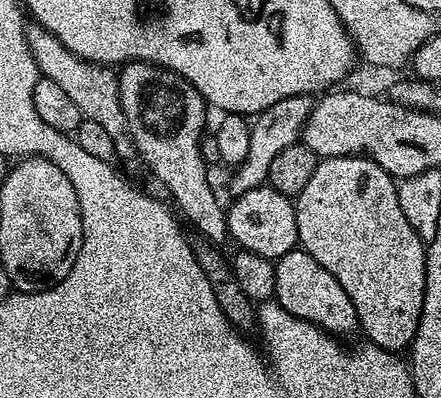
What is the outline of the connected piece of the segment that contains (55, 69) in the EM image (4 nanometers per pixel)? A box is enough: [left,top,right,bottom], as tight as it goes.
[26,27,134,160]

